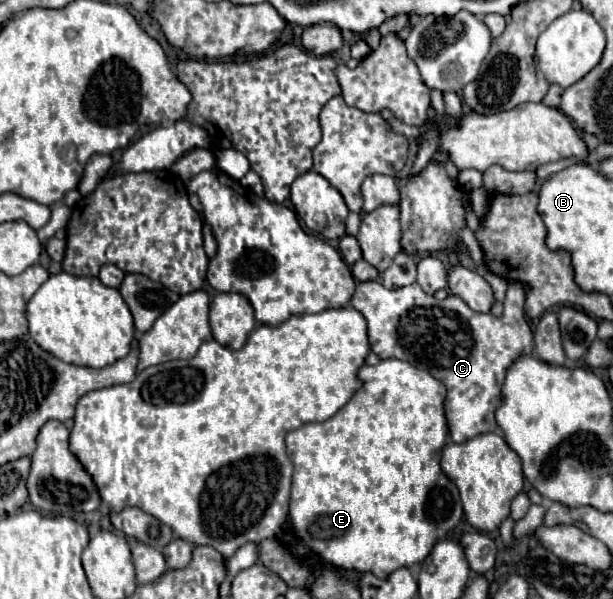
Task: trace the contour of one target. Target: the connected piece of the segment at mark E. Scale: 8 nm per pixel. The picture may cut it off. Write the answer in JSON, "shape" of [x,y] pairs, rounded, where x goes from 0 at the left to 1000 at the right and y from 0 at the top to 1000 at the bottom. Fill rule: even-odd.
{"shape":[[[653,599],[584,616],[591,646],[535,703],[496,706],[467,726],[470,763],[480,773],[473,870],[489,896],[525,937],[568,953],[607,953],[630,967],[653,947],[688,940],[708,907],[724,900],[754,863],[744,810],[718,780],[721,746],[731,730],[721,669],[728,646],[698,619]]]}

